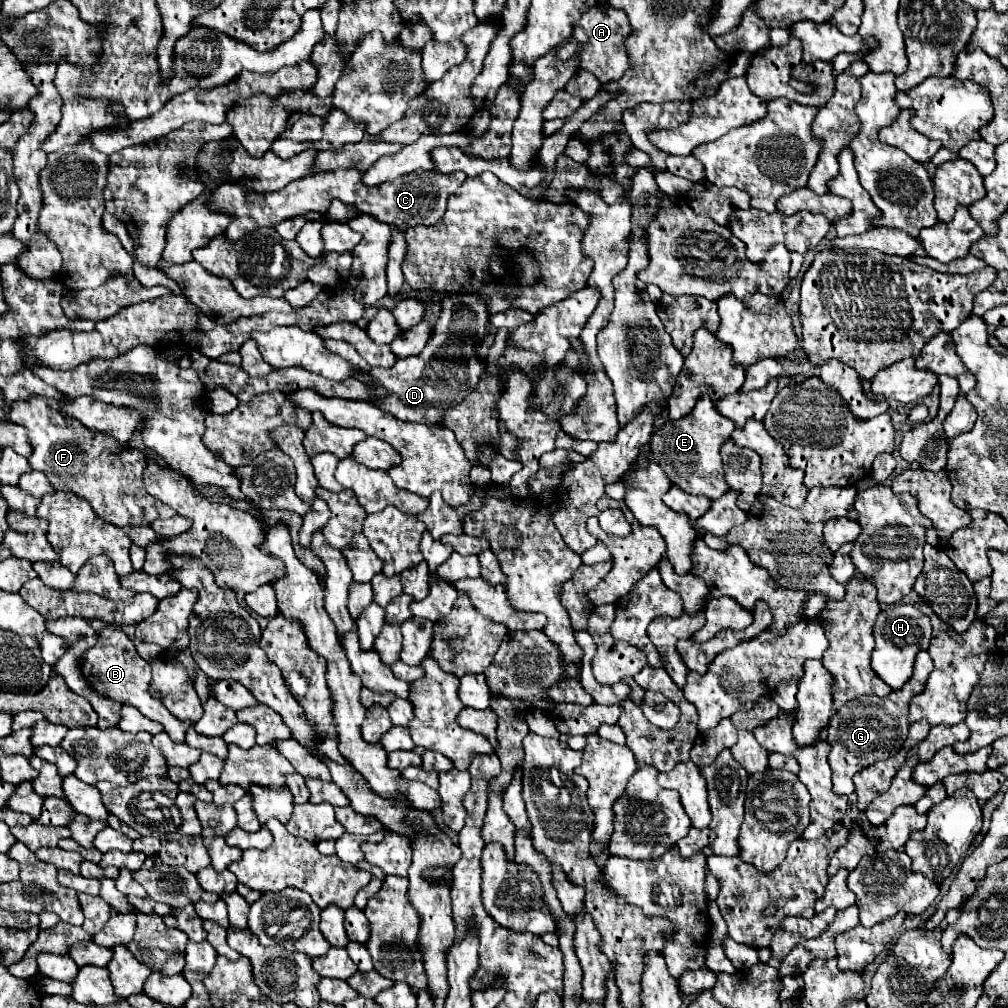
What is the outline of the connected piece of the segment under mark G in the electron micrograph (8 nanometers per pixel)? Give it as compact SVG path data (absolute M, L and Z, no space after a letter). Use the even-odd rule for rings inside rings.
M920 651L914 661L914 673L904 683L904 687L892 691L888 697L876 697L876 695L858 697L854 701L848 701L842 709L836 711L836 715L830 719L830 725L828 725L828 741L832 745L828 763L832 767L834 793L852 795L856 791L852 777L860 769L876 761L888 759L894 753L898 753L898 749L902 749L906 735L908 735L908 725L910 725L908 703L916 693L924 689L930 671L932 671L932 659L926 651Z

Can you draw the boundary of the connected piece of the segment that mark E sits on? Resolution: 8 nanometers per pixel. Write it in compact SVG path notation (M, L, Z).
M702 395L692 413L682 417L680 421L668 421L662 429L656 429L650 439L652 459L664 469L672 485L682 489L684 493L704 495L708 499L722 497L730 487L724 481L720 445L734 431L734 421L722 417L708 395Z

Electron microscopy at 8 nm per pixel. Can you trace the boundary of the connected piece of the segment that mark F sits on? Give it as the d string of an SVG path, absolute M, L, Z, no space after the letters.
M38 395L26 401L16 401L10 407L10 421L28 429L30 445L34 445L34 453L28 457L32 469L46 473L56 491L70 491L86 499L98 517L120 527L134 545L146 547L158 539L158 535L150 529L154 519L168 519L176 515L174 509L146 491L142 475L148 467L148 457L140 449L120 443L108 433L90 431L80 425L80 421L62 417L56 401Z

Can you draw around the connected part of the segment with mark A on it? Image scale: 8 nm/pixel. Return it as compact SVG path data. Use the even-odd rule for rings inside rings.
M594 7L590 9L590 13L582 15L582 21L574 25L574 37L568 43L558 45L556 51L560 59L570 59L574 53L580 53L580 69L594 73L600 83L614 81L614 79L618 81L618 77L622 77L624 71L628 69L628 57L626 57L624 43L622 43L628 33L630 33L630 23L628 23L628 17L620 9ZM576 41L580 41L584 47L578 49Z

